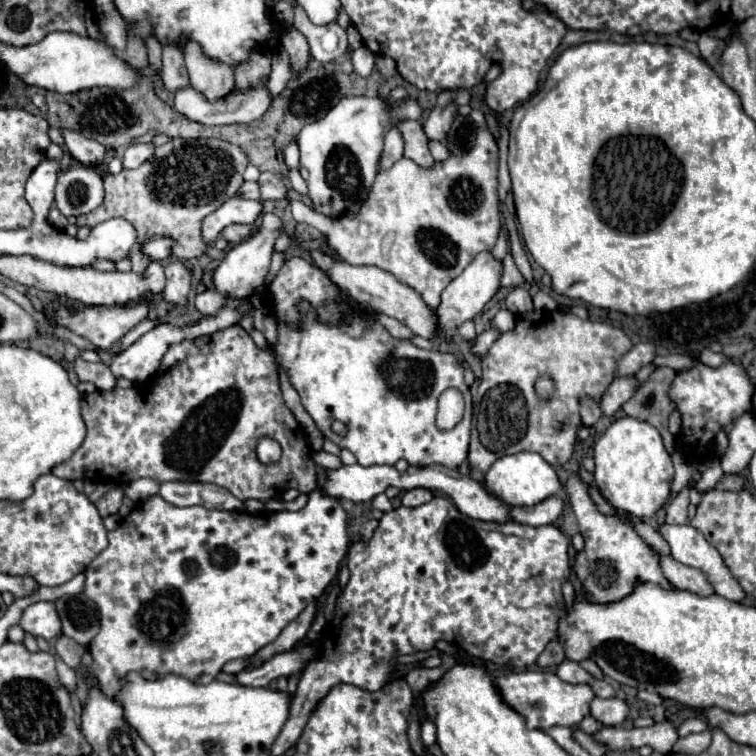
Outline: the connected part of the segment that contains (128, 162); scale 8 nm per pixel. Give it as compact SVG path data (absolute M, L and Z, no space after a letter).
M131 144L123 152L121 162L123 162L123 168L139 168L151 156L153 156L153 146L151 144Z

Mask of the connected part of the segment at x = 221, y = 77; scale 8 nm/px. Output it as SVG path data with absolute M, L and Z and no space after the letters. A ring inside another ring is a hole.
M187 40L183 46L185 62L189 70L189 82L195 90L201 90L209 100L217 100L233 90L233 68L225 62L203 54L195 40Z

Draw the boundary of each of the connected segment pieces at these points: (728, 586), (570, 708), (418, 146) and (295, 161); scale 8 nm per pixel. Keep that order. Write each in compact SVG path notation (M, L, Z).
M663 524L663 526L659 528L659 534L661 534L661 536L667 540L667 544L671 546L673 558L679 560L679 562L685 564L685 566L691 566L691 568L701 570L701 572L707 576L709 584L713 586L713 590L715 590L719 596L723 596L723 598L727 598L727 600L731 600L731 602L743 602L745 590L743 590L743 588L739 586L739 582L733 578L733 574L731 574L729 568L725 566L721 554L719 554L713 546L709 546L709 542L705 542L705 538L703 538L701 532L693 530L689 524L683 524L683 526Z
M525 670L519 674L507 674L503 678L497 678L495 684L503 694L503 700L513 710L525 716L527 728L539 728L539 730L549 730L555 724L575 728L585 716L589 716L591 702L595 698L595 692L589 684L569 684L557 678L557 674L553 672Z
M397 120L395 128L403 136L405 142L405 156L415 160L419 166L431 166L435 160L427 148L427 136L423 126L417 120Z
M295 140L285 146L285 152L283 154L285 154L285 164L289 168L297 168L299 166L299 146L297 146Z

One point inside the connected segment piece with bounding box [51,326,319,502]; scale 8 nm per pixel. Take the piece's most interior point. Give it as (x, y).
(212, 399)

